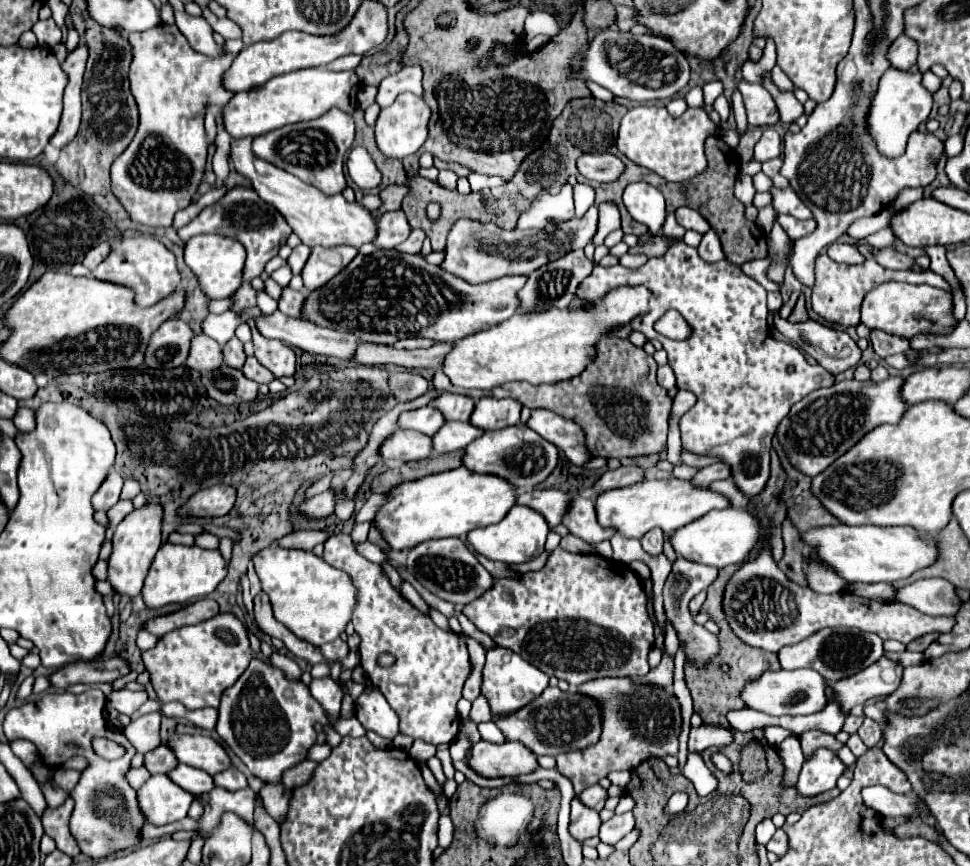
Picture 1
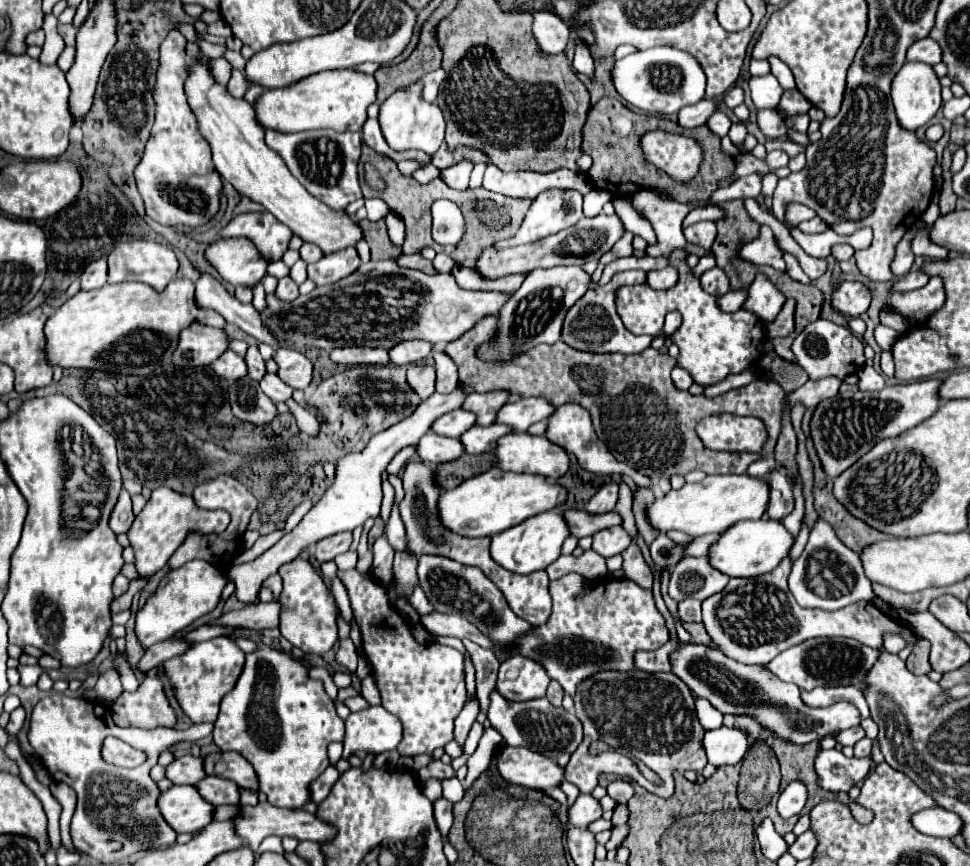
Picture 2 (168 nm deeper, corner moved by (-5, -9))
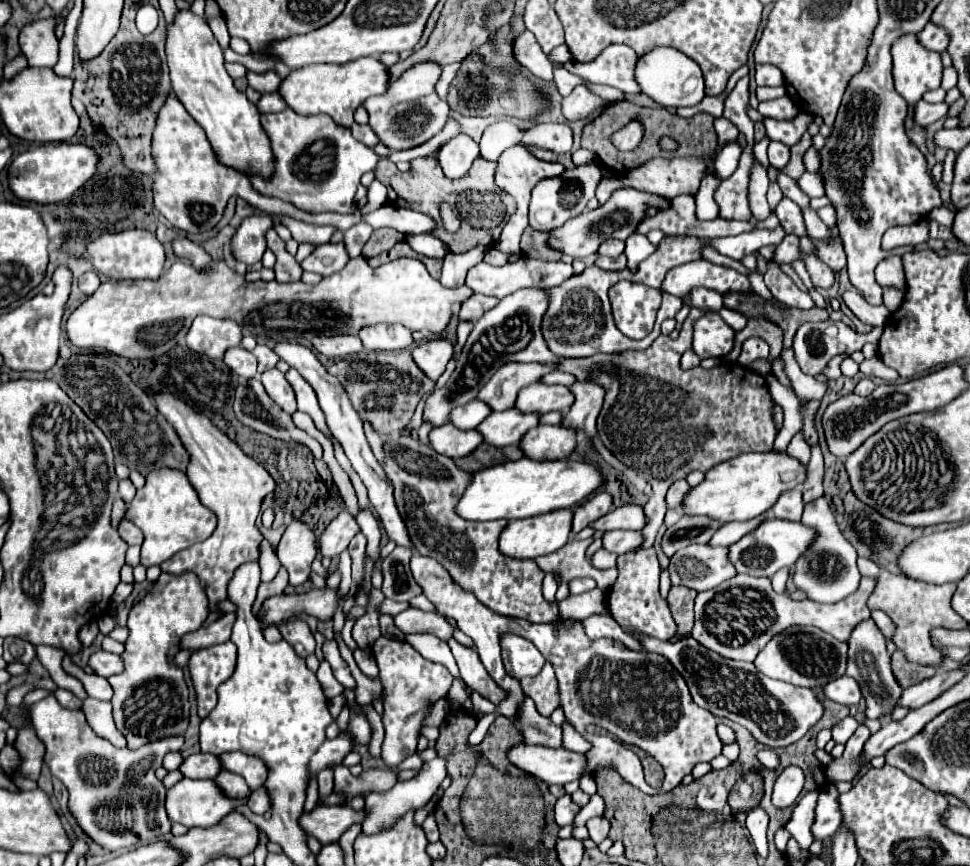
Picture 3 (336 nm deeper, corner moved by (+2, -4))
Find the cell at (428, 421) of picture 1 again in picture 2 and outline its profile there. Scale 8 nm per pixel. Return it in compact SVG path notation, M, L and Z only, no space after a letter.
M455 409L451 413L437 417L431 425L431 431L437 435L443 435L443 437L459 437L463 431L473 427L473 423L475 423L473 413L467 413L463 409Z

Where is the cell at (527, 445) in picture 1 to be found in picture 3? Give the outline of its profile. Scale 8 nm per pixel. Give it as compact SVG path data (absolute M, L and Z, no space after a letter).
M536 426L522 438L522 450L534 460L566 460L576 448L576 432L566 426Z

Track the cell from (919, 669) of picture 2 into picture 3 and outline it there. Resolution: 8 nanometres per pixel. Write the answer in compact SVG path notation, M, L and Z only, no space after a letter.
M896 650L892 654L892 670L894 670L894 676L898 678L902 688L918 684L918 682L932 678L936 674L936 670L932 666L920 666L920 664L908 662L900 650Z

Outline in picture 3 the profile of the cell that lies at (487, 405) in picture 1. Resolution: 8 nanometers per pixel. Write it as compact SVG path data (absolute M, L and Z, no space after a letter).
M532 384L520 390L516 408L522 412L552 412L552 410L568 410L574 404L574 394L568 386L560 384Z

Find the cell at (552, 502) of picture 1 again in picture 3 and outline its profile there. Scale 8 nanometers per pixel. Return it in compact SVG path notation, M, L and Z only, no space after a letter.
M624 504L612 512L608 512L606 516L598 518L594 524L590 524L592 528L596 530L642 530L646 526L648 518L644 514L644 508L642 506L636 506L636 504Z

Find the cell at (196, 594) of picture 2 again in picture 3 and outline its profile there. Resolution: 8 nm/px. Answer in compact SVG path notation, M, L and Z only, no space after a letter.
M194 574L170 576L160 590L156 582L150 596L144 596L132 606L128 616L130 636L120 656L124 662L124 672L108 678L114 690L114 722L116 728L126 736L128 748L136 750L146 742L156 742L186 732L190 720L190 694L184 680L184 670L178 668L172 658L180 652L178 644L182 636L196 632L208 618L208 612L208 598L202 594Z

